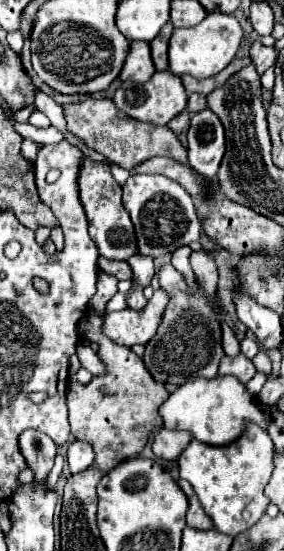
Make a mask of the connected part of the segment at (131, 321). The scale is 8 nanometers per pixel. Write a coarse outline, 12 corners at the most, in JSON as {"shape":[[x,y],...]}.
{"shape":[[155,291],[141,313],[107,313],[103,335],[125,347],[157,333],[169,295]]}

